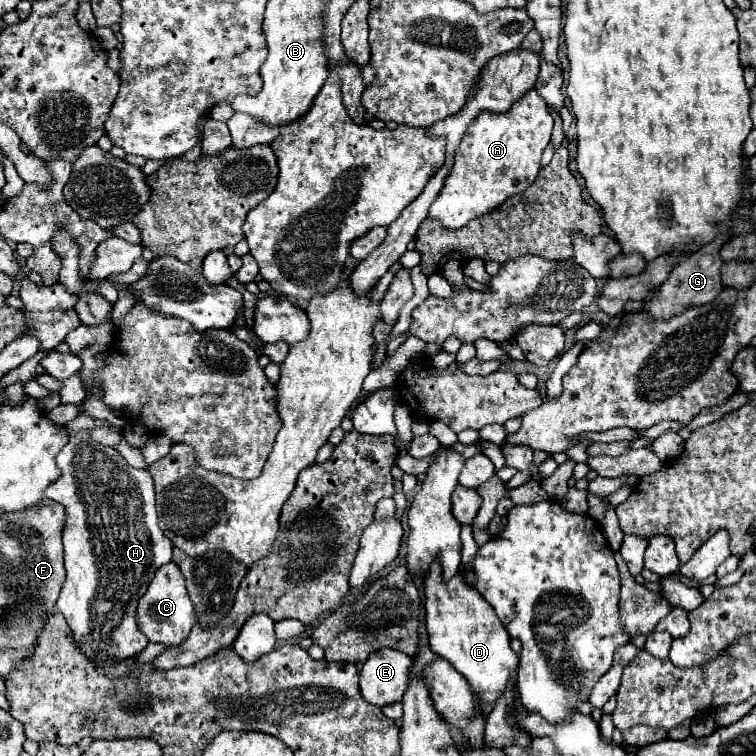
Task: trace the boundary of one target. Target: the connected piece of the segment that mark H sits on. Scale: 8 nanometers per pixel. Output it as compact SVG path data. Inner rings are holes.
M78 430L70 436L70 442L60 450L56 462L62 476L56 484L46 488L46 498L52 498L66 510L62 532L66 582L58 596L56 608L64 614L82 654L96 666L106 668L126 658L134 658L146 648L148 638L136 624L136 604L146 592L156 568L170 562L172 542L158 528L154 484L148 470L128 466L128 462L114 448L94 442L92 436L86 436L86 430Z

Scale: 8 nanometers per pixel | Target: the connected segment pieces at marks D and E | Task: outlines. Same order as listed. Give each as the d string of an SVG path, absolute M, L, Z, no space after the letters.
M432 562L428 572L424 574L422 586L432 652L446 658L468 680L470 688L484 700L484 704L492 708L506 690L508 678L514 676L518 668L518 656L510 648L508 632L500 624L496 612L492 612L492 606L484 600L484 596L464 582L462 572L446 582L442 578L442 566L438 562Z
M382 648L380 652L372 652L372 656L364 662L362 670L360 670L360 692L362 696L376 706L386 706L386 704L394 704L400 702L406 686L410 682L410 666L412 666L412 658L406 656L400 650L392 650L392 648Z

